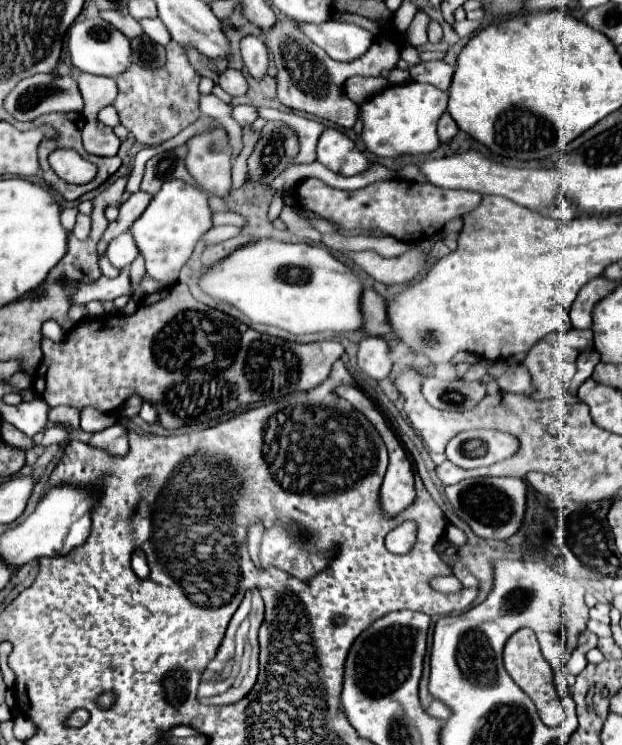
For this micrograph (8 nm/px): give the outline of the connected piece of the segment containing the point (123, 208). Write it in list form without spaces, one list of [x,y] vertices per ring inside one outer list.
[[[136,192],[124,204],[120,204],[120,216],[118,216],[118,220],[114,220],[114,222],[108,224],[102,240],[98,242],[98,254],[100,256],[106,252],[106,248],[108,248],[108,244],[110,244],[112,238],[116,238],[122,232],[126,232],[136,222],[136,218],[142,216],[142,212],[146,210],[150,198],[152,196],[148,196],[146,192]]]

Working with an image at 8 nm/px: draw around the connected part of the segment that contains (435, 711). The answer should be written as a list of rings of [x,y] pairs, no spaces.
[[[432,700],[432,704],[428,706],[428,710],[426,710],[430,716],[434,716],[434,718],[442,718],[442,720],[448,720],[450,716],[452,716],[452,710],[446,706],[446,704],[442,704],[440,700]]]

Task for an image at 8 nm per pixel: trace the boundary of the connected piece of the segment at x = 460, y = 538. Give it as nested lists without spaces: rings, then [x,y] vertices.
[[[450,524],[450,526],[448,526],[448,530],[446,530],[446,538],[448,538],[454,546],[464,546],[464,544],[468,542],[466,534],[464,534],[460,528],[456,528],[454,524]]]

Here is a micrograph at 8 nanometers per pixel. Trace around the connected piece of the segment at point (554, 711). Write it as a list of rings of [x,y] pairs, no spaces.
[[[520,628],[518,632],[514,632],[506,646],[504,646],[504,668],[508,670],[508,674],[512,676],[512,680],[532,698],[538,714],[540,714],[540,720],[544,724],[548,724],[550,728],[556,728],[564,722],[566,714],[560,706],[560,698],[556,696],[556,690],[554,690],[554,684],[552,684],[552,668],[550,664],[544,660],[544,656],[540,656],[540,646],[536,642],[536,636],[530,628]]]

